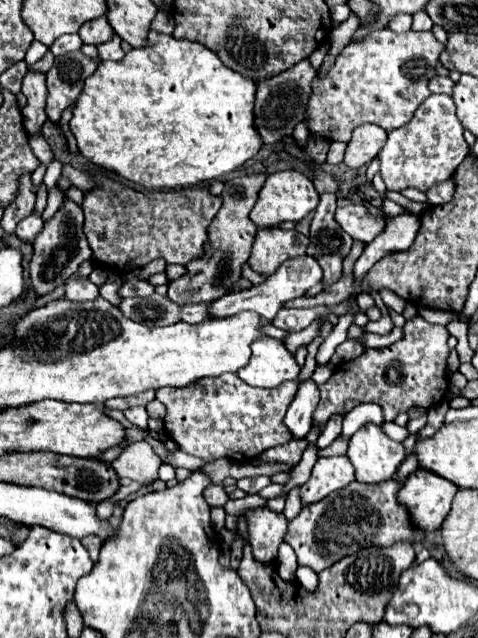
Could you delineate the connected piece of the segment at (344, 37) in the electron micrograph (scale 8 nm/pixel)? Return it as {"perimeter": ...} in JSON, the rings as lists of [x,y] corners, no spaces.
{"perimeter":[[[349,16],[339,28],[333,28],[333,30],[329,32],[331,52],[325,56],[325,62],[323,62],[323,66],[321,66],[319,70],[323,70],[323,68],[327,68],[329,64],[333,64],[333,58],[339,56],[341,48],[345,48],[345,44],[351,42],[351,38],[353,38],[353,34],[355,34],[355,28],[357,28],[357,18],[355,18],[355,16]]]}

